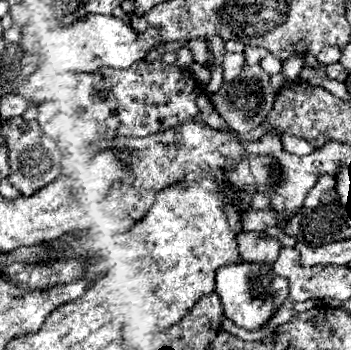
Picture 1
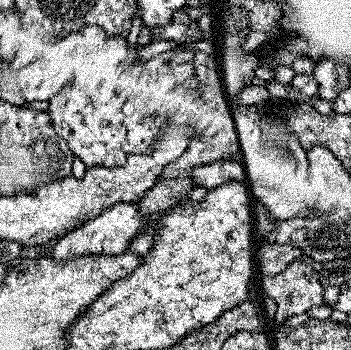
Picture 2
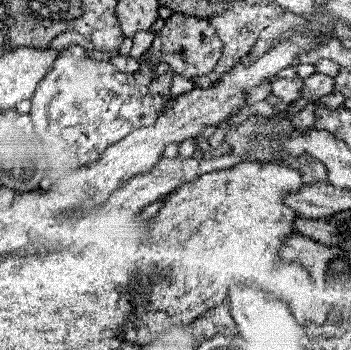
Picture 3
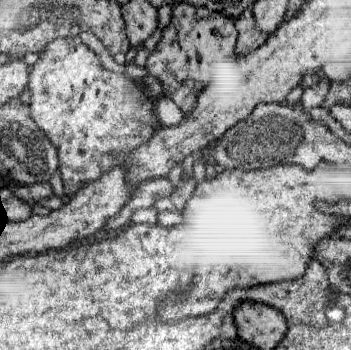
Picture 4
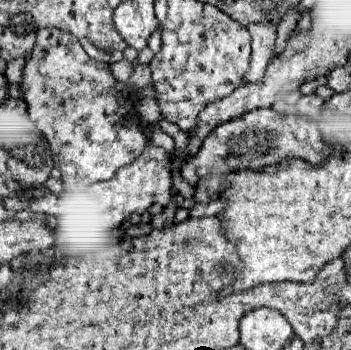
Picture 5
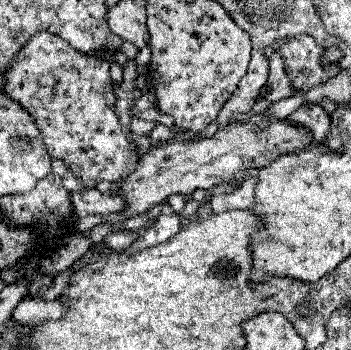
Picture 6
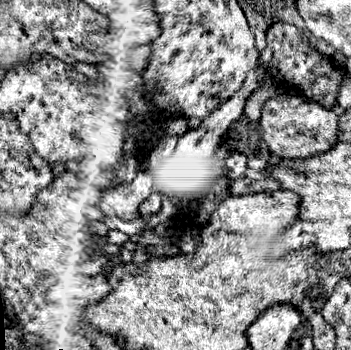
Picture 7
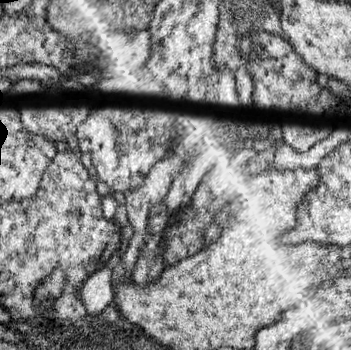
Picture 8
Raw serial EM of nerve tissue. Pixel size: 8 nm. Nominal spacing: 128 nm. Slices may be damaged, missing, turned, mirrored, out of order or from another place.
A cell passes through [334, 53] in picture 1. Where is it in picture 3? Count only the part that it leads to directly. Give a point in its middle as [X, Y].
[327, 67]

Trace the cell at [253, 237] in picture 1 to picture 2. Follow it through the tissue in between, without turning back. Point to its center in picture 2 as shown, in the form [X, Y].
[273, 259]

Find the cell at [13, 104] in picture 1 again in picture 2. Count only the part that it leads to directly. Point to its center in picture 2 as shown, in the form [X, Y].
[10, 90]

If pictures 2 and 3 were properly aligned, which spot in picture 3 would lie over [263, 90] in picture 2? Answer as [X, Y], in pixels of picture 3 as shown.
[276, 90]

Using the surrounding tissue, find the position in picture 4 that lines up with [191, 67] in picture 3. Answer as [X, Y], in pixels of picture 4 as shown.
[200, 64]

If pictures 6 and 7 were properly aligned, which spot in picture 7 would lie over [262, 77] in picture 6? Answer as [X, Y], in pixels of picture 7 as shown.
[264, 65]

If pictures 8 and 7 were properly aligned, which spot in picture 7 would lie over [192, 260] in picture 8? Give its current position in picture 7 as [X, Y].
[190, 264]

